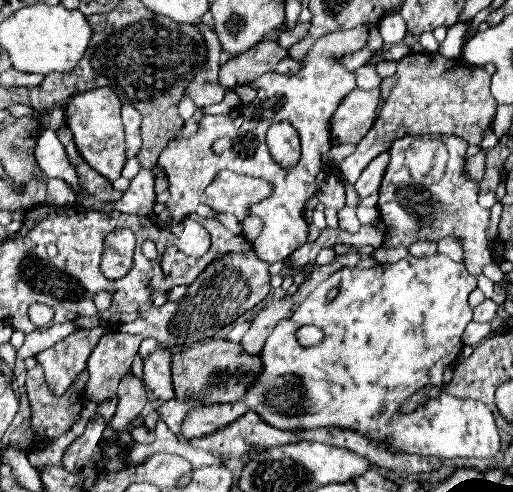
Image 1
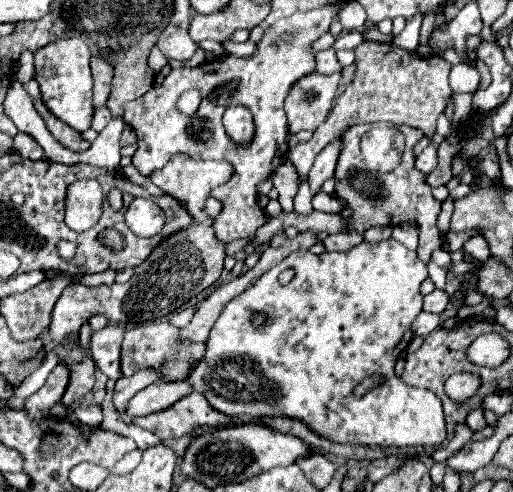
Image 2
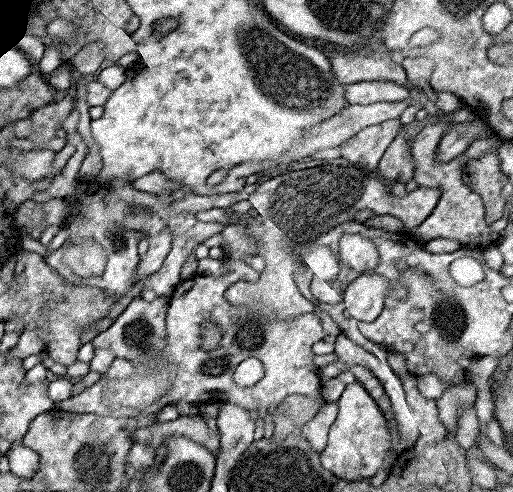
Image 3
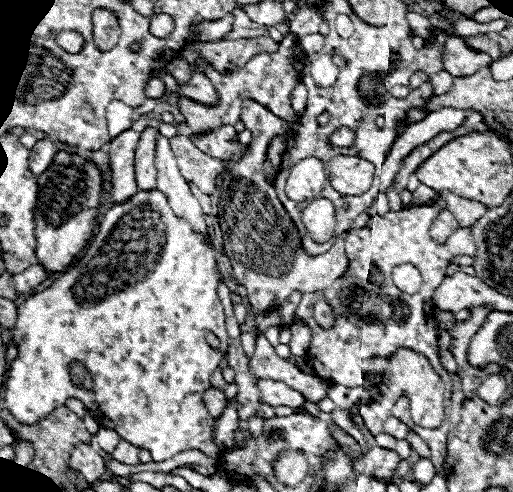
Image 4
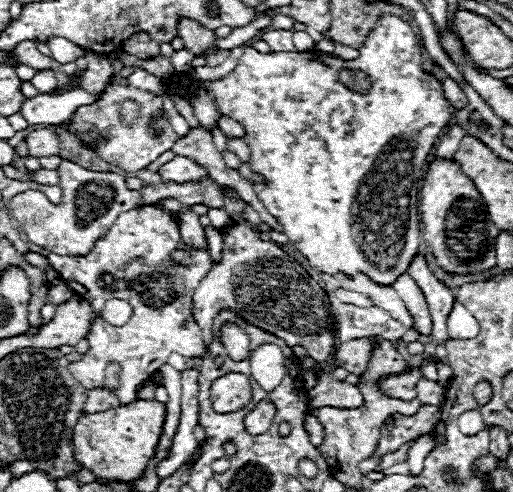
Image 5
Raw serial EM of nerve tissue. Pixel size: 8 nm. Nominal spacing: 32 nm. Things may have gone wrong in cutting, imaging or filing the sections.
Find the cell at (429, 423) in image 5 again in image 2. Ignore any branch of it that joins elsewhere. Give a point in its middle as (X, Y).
(15, 361)

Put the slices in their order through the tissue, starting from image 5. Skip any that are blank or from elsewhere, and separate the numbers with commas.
5, 4, 3, 2, 1

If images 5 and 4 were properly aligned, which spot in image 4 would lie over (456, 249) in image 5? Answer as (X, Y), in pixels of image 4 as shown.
(84, 182)

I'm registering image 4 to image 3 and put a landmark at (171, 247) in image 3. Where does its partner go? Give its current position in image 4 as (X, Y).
(279, 381)

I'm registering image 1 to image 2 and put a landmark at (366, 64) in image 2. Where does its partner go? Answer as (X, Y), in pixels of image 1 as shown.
(408, 76)

